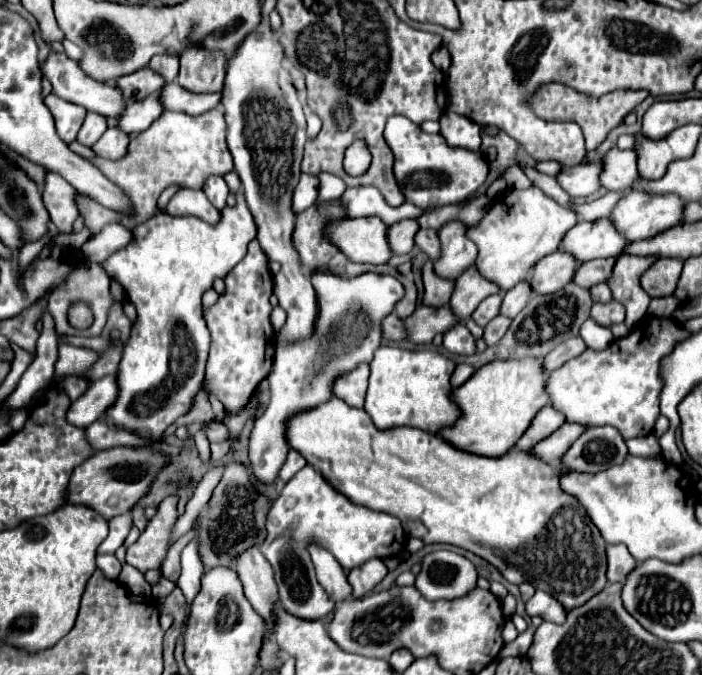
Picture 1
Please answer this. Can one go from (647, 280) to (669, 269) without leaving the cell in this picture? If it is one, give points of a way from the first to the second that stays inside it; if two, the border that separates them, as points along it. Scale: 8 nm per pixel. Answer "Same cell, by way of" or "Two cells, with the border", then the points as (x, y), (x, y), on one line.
Same cell, by way of (659, 274)

